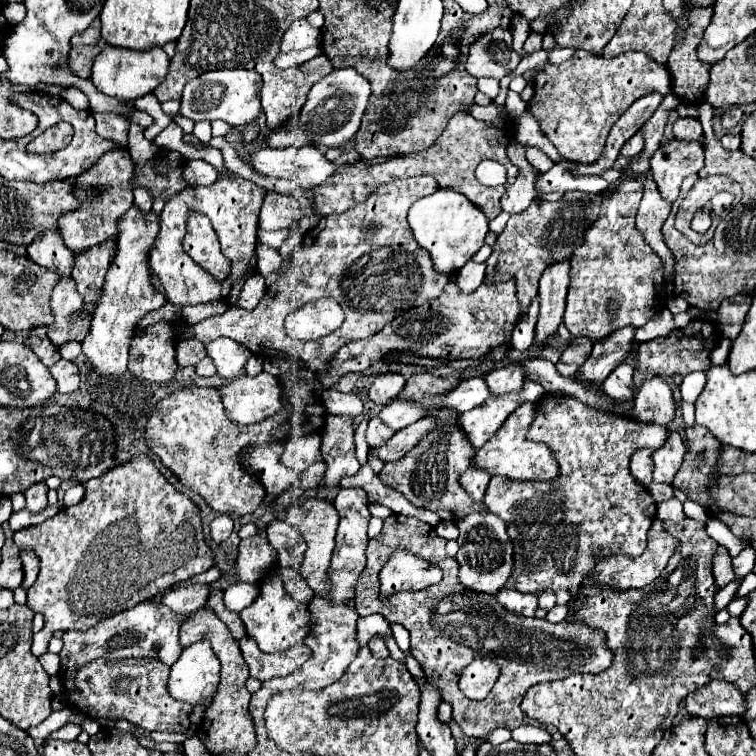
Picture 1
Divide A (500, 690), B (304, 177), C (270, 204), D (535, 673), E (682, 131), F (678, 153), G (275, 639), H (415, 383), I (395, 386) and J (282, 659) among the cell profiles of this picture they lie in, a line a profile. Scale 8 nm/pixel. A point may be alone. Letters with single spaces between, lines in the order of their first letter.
A D
B
C
E
F
G
H
I
J

